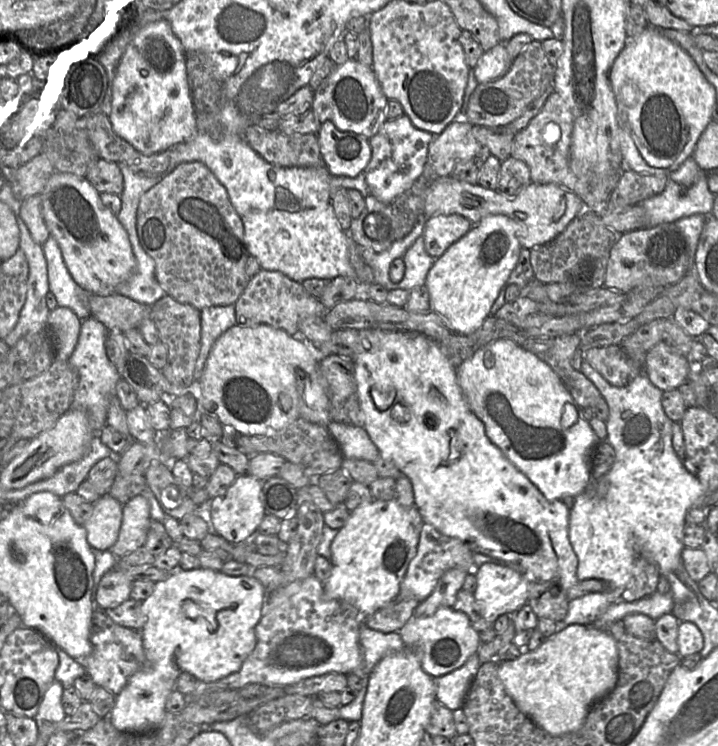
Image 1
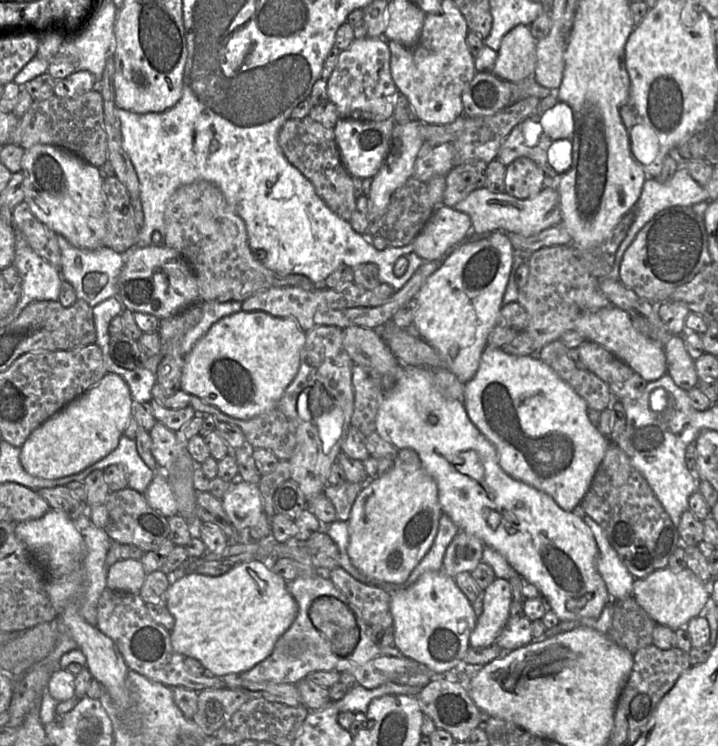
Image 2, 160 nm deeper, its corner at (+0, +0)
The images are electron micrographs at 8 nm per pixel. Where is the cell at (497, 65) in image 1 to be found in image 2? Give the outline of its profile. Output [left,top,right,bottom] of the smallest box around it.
[491,25,537,82]

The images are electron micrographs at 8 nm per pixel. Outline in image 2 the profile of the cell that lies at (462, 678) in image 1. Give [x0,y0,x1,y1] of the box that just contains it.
[469,578,511,647]

